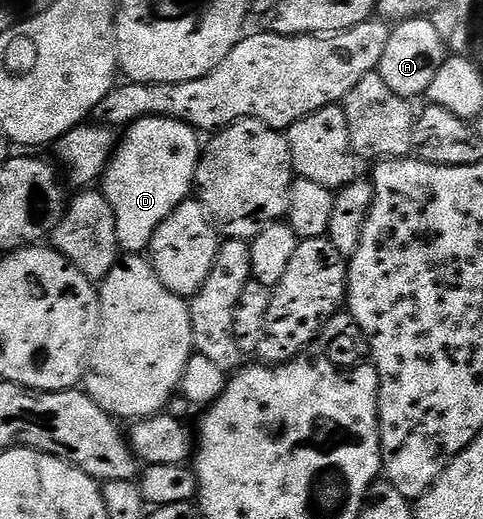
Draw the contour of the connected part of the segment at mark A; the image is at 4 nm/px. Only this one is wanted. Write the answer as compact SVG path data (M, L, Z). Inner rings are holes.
M430 18L401 20L391 28L377 71L381 78L385 78L385 86L389 86L393 94L404 98L422 97L429 90L429 82L437 78L437 70L441 70L448 55L448 45L437 34Z

